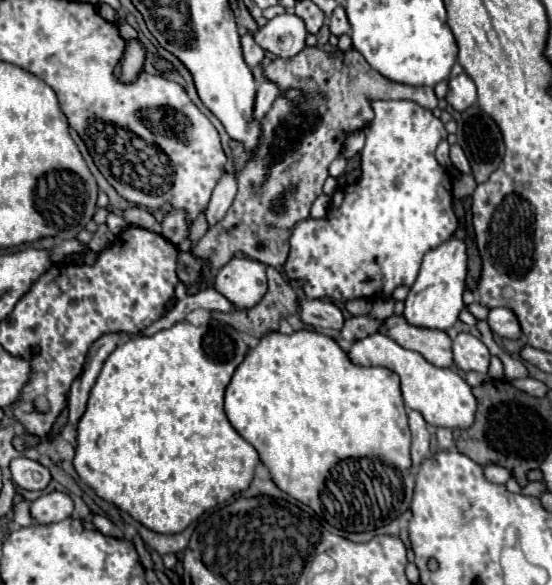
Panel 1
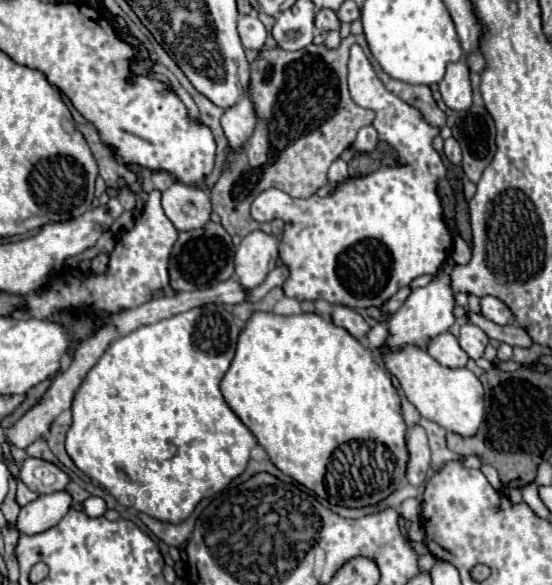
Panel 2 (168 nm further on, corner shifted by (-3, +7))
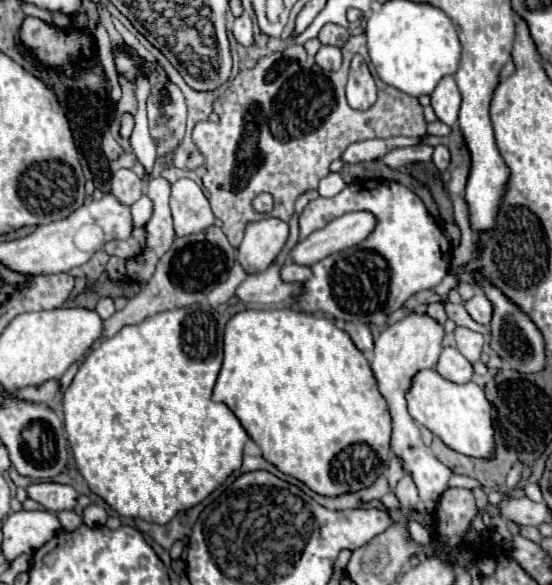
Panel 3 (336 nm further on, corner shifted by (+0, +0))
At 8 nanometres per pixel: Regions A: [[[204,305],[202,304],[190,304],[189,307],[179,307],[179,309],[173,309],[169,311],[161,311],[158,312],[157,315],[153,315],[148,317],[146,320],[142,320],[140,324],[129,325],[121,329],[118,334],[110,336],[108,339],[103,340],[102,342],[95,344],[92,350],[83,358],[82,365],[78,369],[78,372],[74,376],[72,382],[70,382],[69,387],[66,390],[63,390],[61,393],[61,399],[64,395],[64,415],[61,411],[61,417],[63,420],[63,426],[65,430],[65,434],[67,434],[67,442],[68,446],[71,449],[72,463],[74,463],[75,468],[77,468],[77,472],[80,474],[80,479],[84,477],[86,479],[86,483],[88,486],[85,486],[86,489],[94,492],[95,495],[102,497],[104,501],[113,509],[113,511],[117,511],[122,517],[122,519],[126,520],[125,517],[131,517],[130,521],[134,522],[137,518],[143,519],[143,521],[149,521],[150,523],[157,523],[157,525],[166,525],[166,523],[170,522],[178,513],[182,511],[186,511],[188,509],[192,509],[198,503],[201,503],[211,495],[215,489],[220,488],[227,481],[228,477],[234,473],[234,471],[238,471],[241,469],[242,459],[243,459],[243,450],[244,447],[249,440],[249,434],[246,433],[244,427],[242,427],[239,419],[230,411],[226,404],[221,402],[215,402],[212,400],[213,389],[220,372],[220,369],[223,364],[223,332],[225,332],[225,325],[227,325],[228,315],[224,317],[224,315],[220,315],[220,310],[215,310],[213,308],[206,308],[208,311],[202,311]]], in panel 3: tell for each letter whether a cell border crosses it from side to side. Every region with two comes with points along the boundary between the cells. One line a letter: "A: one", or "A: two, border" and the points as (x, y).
A: one

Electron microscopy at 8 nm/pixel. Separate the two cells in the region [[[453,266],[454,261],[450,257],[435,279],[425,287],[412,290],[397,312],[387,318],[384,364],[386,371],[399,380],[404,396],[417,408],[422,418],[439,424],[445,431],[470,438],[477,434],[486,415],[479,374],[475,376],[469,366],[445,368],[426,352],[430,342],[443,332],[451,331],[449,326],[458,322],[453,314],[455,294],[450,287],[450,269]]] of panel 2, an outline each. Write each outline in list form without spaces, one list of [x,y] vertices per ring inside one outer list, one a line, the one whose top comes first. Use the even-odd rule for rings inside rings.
[[[448,258],[447,263],[436,274],[427,286],[416,288],[411,291],[407,300],[386,320],[388,333],[386,333],[385,349],[391,352],[402,351],[405,347],[417,347],[426,350],[428,344],[443,332],[451,331],[451,324],[457,320],[453,314],[455,305],[455,294],[450,287],[450,269],[453,269],[454,261]]]
[[[405,347],[402,351],[384,351],[386,371],[399,380],[401,391],[407,400],[417,408],[422,418],[427,418],[442,426],[445,431],[461,437],[475,436],[486,415],[484,389],[479,374],[473,374],[471,367],[445,368],[426,350]]]

